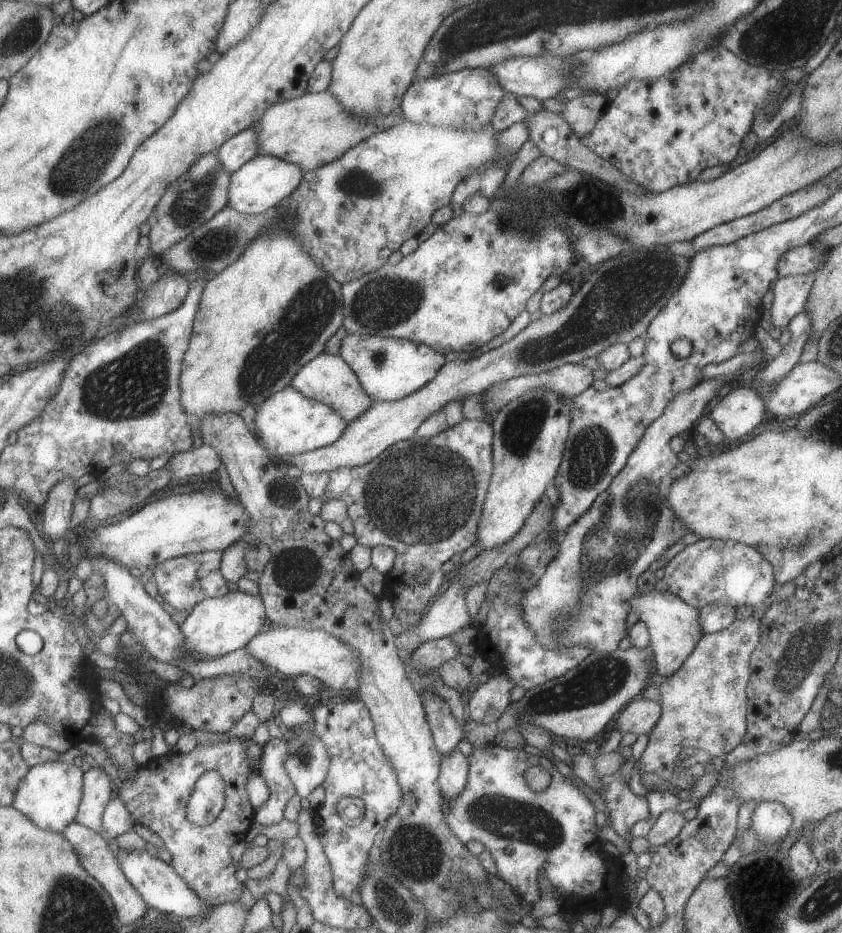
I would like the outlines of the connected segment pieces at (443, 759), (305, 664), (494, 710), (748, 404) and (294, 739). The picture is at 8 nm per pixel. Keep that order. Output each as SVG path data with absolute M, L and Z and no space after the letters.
M454 749L449 754L440 754L439 775L437 783L441 796L447 799L454 798L464 788L468 765L466 757Z
M277 626L262 634L258 633L244 648L251 657L257 658L269 670L278 672L285 678L308 675L333 690L353 691L360 686L360 663L356 651L339 638L320 629Z
M505 673L490 676L470 698L465 699L468 717L481 725L495 723L508 708L511 702L510 691L514 686Z
M739 386L706 410L724 438L735 440L752 432L765 416L763 401L748 386Z
M311 726L295 728L293 736L286 734L286 738L288 758L284 768L296 794L306 799L326 776L328 757Z

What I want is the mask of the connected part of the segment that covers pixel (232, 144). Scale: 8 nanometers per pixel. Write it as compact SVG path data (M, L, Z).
M250 127L231 136L215 154L219 160L219 166L225 168L223 172L231 174L245 162L254 158L257 155L257 148L259 148L257 136L255 136L255 130Z

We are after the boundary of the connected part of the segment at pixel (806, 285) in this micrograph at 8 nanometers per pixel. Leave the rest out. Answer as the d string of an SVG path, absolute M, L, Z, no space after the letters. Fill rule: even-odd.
M813 273L779 277L773 282L769 316L774 328L785 329L791 318L804 310L813 282Z

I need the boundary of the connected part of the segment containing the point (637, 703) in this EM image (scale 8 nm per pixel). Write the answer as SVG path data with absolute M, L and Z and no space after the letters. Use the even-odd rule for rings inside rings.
M640 696L620 711L613 729L616 728L621 734L632 733L637 737L648 735L660 719L660 715L658 702L645 700Z

